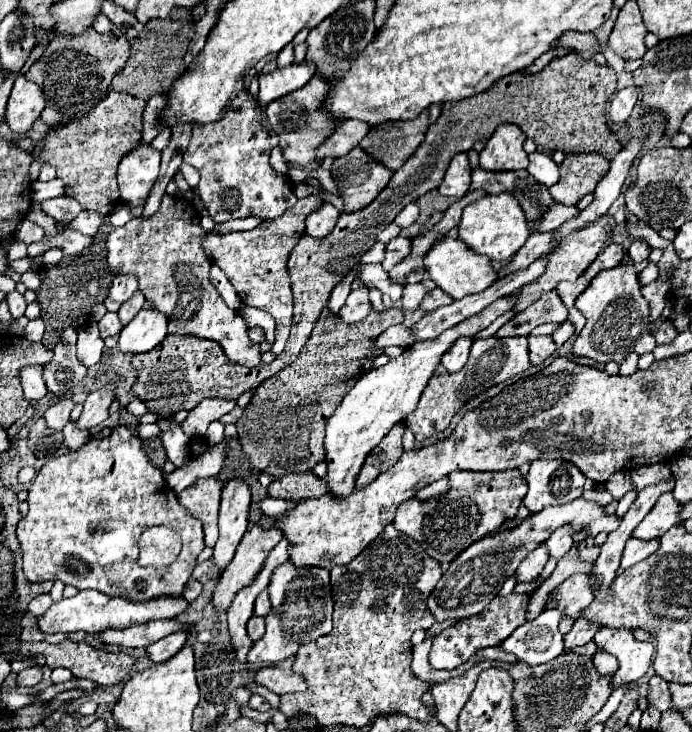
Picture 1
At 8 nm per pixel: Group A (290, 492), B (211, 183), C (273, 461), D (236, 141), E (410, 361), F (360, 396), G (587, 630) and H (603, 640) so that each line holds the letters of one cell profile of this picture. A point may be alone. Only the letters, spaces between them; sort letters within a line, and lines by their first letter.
A
B D
C
E F
G
H

